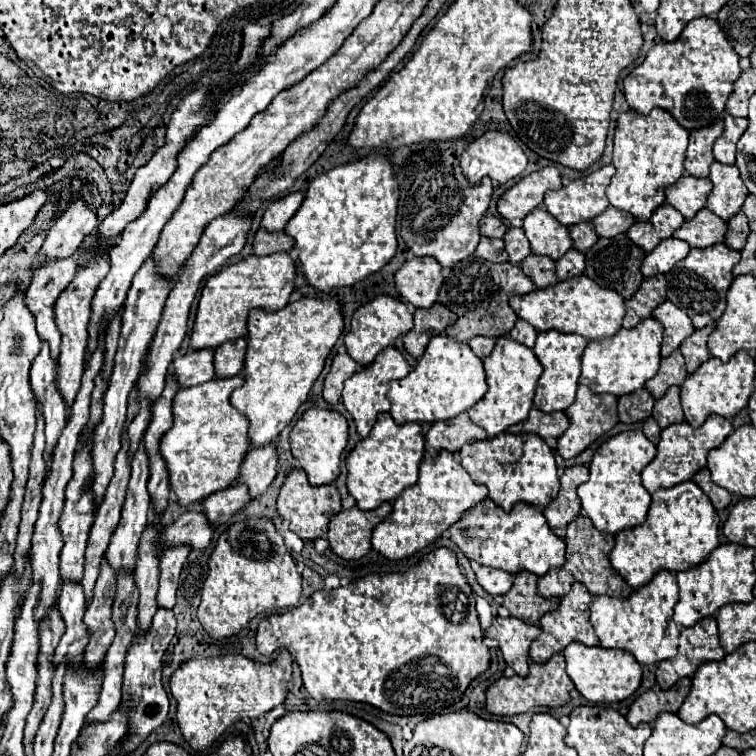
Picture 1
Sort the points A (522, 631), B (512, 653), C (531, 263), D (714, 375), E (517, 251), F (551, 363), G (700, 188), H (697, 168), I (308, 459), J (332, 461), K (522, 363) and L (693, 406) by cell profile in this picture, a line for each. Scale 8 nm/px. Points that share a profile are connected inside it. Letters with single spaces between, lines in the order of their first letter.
A B
C
D L
E
F
G
H
I J
K

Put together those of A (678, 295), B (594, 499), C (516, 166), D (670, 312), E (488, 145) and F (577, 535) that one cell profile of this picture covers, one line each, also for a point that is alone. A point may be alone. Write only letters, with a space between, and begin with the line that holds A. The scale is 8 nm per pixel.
A
B
C E
D
F

